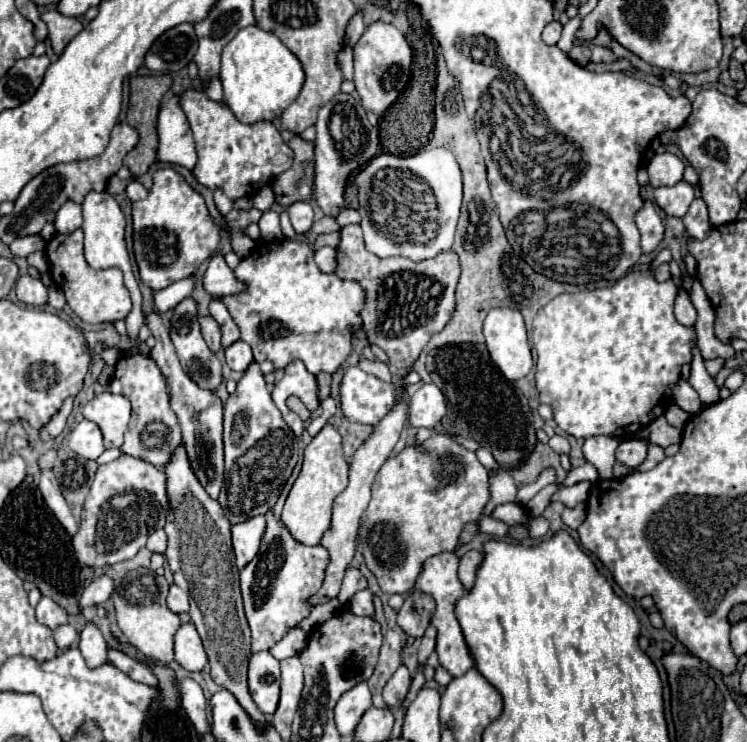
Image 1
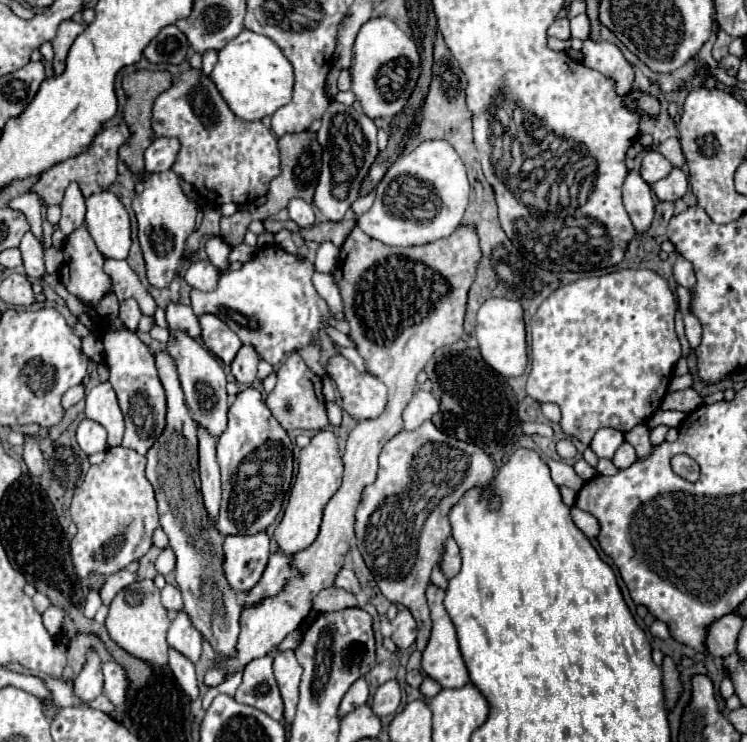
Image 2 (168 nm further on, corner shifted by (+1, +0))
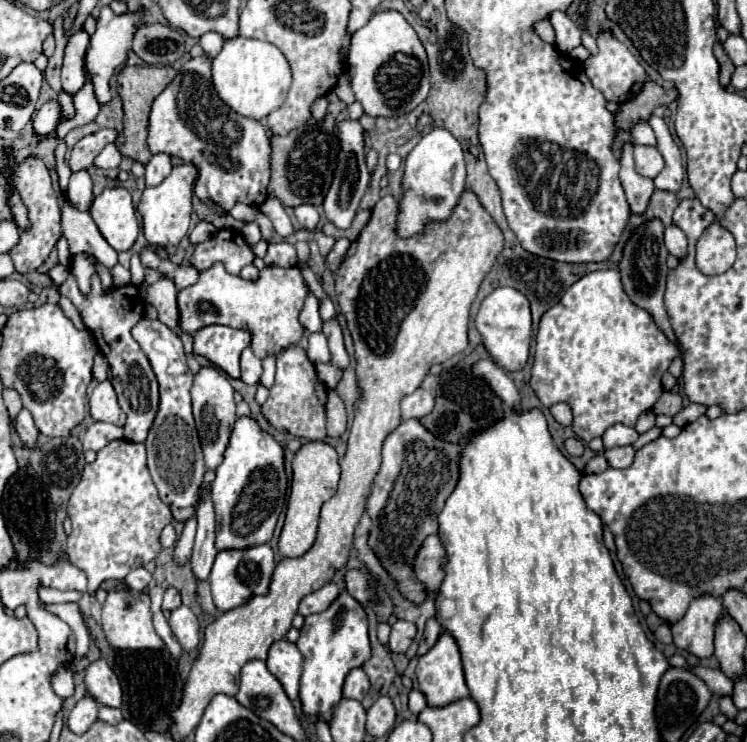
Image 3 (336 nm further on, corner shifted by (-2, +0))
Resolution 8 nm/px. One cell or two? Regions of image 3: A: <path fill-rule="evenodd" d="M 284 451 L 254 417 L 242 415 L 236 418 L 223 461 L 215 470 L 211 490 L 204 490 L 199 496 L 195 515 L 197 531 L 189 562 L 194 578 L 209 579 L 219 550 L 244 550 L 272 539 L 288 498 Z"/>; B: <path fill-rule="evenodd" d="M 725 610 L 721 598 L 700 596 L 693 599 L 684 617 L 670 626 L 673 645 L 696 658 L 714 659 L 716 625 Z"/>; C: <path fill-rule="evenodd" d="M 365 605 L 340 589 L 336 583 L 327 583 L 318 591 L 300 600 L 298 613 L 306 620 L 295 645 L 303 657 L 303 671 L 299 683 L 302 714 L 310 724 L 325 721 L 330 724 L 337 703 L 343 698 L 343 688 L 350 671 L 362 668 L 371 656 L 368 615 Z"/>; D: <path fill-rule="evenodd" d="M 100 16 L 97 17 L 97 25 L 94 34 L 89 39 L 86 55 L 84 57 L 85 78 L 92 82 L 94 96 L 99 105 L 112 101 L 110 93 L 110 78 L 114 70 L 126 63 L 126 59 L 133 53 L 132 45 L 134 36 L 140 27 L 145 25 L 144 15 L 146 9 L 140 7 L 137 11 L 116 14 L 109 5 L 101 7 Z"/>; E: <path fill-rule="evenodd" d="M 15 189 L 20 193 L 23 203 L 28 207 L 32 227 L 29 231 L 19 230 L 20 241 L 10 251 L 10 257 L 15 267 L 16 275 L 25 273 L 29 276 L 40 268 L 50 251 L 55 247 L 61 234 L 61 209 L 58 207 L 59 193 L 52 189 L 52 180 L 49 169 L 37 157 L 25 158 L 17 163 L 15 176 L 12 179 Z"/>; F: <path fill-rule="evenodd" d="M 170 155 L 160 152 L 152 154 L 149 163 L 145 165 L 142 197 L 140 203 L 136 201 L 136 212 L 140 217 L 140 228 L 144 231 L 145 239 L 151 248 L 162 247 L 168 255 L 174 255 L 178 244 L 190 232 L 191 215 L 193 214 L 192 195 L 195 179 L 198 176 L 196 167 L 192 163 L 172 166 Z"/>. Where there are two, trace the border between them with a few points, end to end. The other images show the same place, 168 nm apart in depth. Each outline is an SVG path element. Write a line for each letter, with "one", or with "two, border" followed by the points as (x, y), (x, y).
A: two, border (211, 490), (216, 523), (214, 543), (218, 550)
B: one
C: two, border (343, 590), (326, 608), (320, 612), (308, 614), (305, 617)
D: one
E: one
F: two, border (173, 167), (157, 184), (144, 186)

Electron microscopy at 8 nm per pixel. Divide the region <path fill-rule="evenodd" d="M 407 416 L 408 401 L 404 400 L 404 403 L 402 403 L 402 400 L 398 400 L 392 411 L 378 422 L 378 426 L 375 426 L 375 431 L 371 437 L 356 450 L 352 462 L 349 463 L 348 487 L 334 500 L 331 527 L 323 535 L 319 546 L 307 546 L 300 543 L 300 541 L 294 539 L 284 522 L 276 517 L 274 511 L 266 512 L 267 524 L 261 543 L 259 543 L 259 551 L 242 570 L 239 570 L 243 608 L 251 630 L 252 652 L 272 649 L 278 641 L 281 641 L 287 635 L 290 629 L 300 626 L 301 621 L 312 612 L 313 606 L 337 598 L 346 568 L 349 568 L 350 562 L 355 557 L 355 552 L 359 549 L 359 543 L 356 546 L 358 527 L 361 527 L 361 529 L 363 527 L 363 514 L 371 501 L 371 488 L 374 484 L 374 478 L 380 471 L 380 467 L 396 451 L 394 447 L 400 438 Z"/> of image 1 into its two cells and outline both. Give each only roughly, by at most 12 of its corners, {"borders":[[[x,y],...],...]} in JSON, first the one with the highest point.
{"borders":[[[398,400],[349,463],[334,500],[329,551],[313,606],[337,598],[359,549],[358,527],[380,467],[396,451],[408,401]],[[274,511],[239,585],[252,652],[312,612],[326,547],[294,539]]]}

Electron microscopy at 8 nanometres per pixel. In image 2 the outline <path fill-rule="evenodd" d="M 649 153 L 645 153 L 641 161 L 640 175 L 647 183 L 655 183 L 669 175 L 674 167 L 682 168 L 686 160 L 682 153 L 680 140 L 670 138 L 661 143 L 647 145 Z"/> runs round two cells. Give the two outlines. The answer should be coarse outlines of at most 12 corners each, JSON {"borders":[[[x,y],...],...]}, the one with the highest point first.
{"borders":[[[670,138],[644,149],[661,153],[671,165],[686,162],[678,138]],[[645,153],[640,175],[655,183],[669,175],[674,165],[661,153]]]}

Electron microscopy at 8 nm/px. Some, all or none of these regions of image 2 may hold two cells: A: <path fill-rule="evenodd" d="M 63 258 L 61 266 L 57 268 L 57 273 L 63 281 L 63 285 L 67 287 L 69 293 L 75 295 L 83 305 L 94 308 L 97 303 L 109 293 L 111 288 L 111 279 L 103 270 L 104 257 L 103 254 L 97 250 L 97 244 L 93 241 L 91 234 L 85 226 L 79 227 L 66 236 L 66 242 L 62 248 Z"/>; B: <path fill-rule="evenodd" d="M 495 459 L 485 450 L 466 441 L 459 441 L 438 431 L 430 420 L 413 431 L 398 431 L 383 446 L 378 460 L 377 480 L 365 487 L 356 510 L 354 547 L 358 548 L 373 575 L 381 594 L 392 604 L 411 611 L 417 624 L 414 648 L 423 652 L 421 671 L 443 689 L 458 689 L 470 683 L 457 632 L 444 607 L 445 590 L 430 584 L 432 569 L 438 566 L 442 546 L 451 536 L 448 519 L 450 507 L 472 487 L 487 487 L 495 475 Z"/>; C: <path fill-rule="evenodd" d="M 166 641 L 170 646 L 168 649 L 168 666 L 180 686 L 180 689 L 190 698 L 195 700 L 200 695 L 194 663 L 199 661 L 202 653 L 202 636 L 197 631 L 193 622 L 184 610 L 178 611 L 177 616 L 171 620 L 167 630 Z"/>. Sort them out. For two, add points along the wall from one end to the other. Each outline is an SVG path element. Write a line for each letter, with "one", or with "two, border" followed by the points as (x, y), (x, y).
A: one
B: two, border (429, 583), (425, 590), (425, 598), (431, 619), (431, 632), (426, 645), (421, 650)
C: two, border (170, 647), (172, 646), (184, 654), (193, 664)

